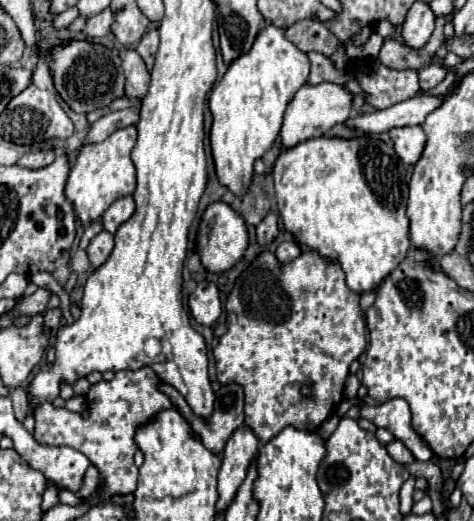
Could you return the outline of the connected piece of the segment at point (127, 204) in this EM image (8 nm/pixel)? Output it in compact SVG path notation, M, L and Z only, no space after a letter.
M128 195L128 197L122 197L118 201L114 201L106 213L102 215L102 223L104 223L104 229L110 231L110 233L116 233L116 229L134 213L134 199Z

